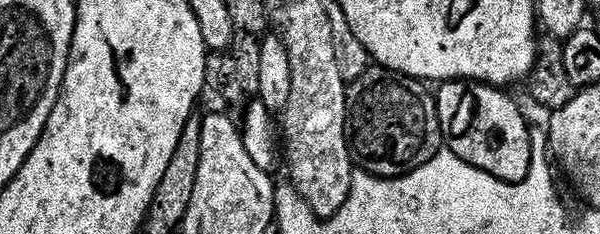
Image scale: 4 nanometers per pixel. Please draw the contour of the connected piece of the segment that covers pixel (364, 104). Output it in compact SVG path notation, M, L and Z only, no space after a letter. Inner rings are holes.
M388 75L385 81L376 81L365 91L360 101L360 126L355 126L354 137L356 133L360 153L377 178L404 177L433 161L445 148L446 125L440 122L436 97L428 89L415 77Z

